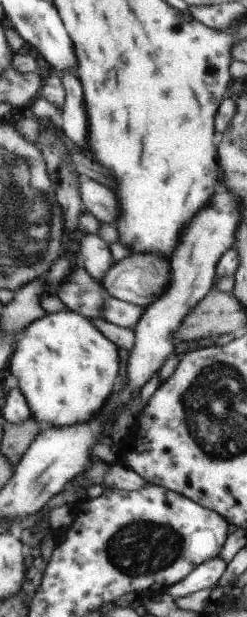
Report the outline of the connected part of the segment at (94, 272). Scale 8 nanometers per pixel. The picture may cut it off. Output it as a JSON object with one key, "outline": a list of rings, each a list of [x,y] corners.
{"outline":[[[85,233],[85,236],[79,240],[77,257],[85,272],[88,272],[93,280],[101,284],[101,278],[111,268],[111,256],[107,252],[105,242],[101,238],[97,238],[95,234]]]}

